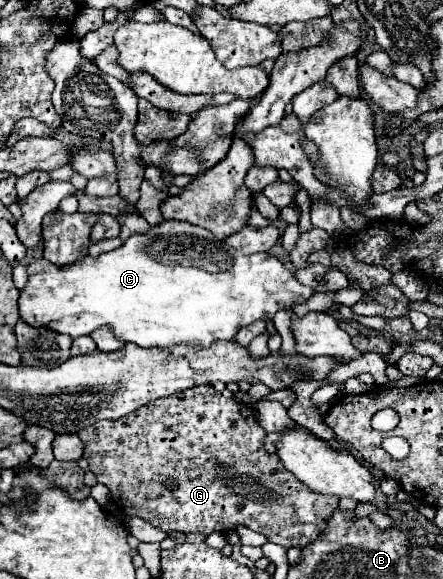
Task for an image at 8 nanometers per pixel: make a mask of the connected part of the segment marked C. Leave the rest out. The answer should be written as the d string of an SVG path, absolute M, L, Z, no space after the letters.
M167 220L167 222L161 222L161 224L155 224L149 228L149 232L145 234L133 234L131 238L127 238L123 242L123 246L111 250L111 252L105 252L105 254L99 254L97 258L91 258L91 256L85 256L83 260L75 262L75 264L67 264L67 266L55 266L51 264L49 260L45 258L39 258L39 260L31 260L27 264L27 274L29 274L29 280L25 284L25 288L21 290L19 294L19 316L33 328L49 328L57 334L69 334L71 338L79 338L79 336L89 336L93 330L97 330L99 326L109 326L115 334L115 338L119 338L121 342L133 342L137 346L145 346L145 348L151 348L151 346L159 346L159 348L167 348L167 346L175 346L175 344L183 344L183 342L189 342L189 344L197 344L197 346L209 346L213 340L231 340L235 338L235 334L243 328L243 326L249 326L253 324L255 320L273 320L275 312L281 310L281 308L293 308L301 302L305 302L309 296L313 296L313 290L309 286L303 286L301 282L297 282L293 278L293 274L271 254L267 252L261 252L261 254L241 254L239 250L227 246L225 242L217 240L209 230L201 228L201 226L195 226L195 224L189 224L189 222L177 222L177 220Z

